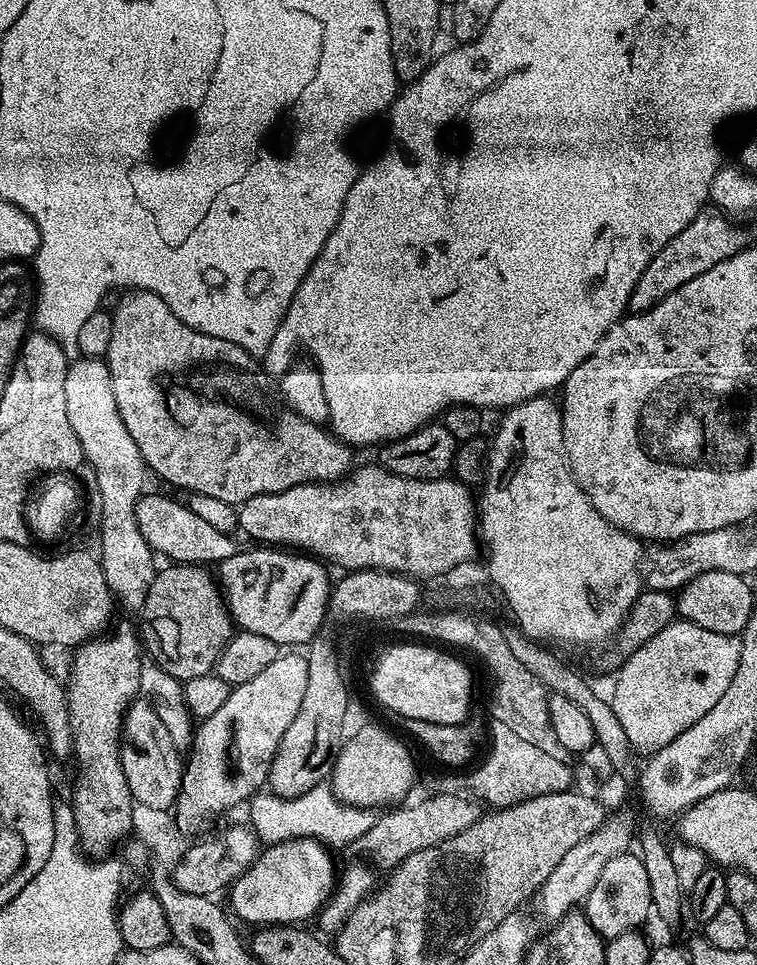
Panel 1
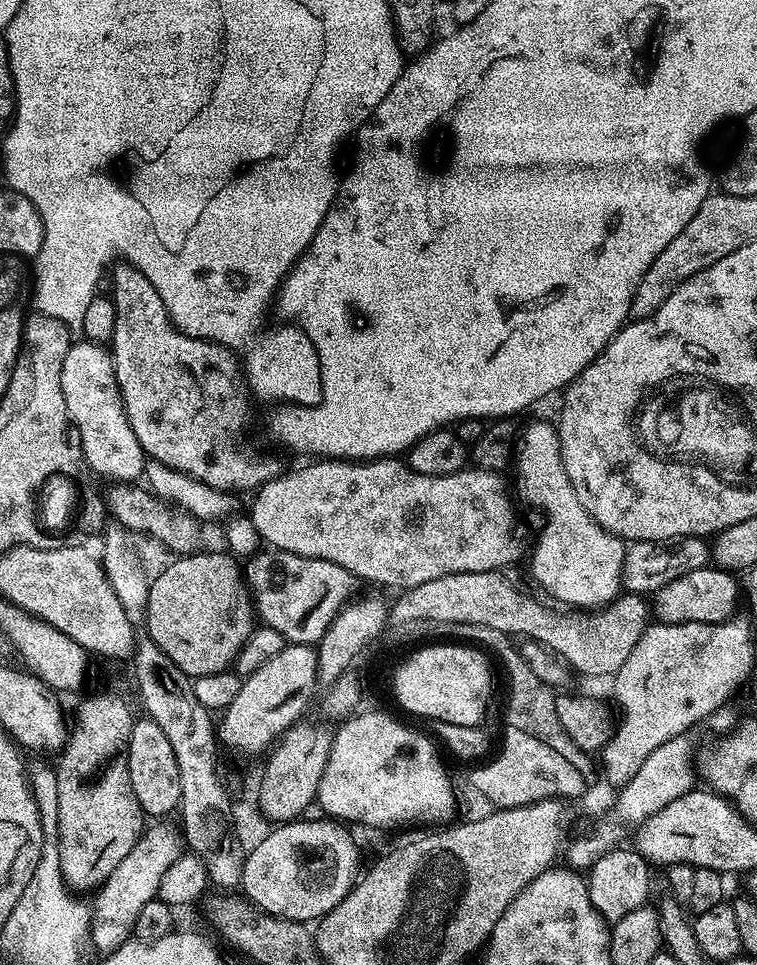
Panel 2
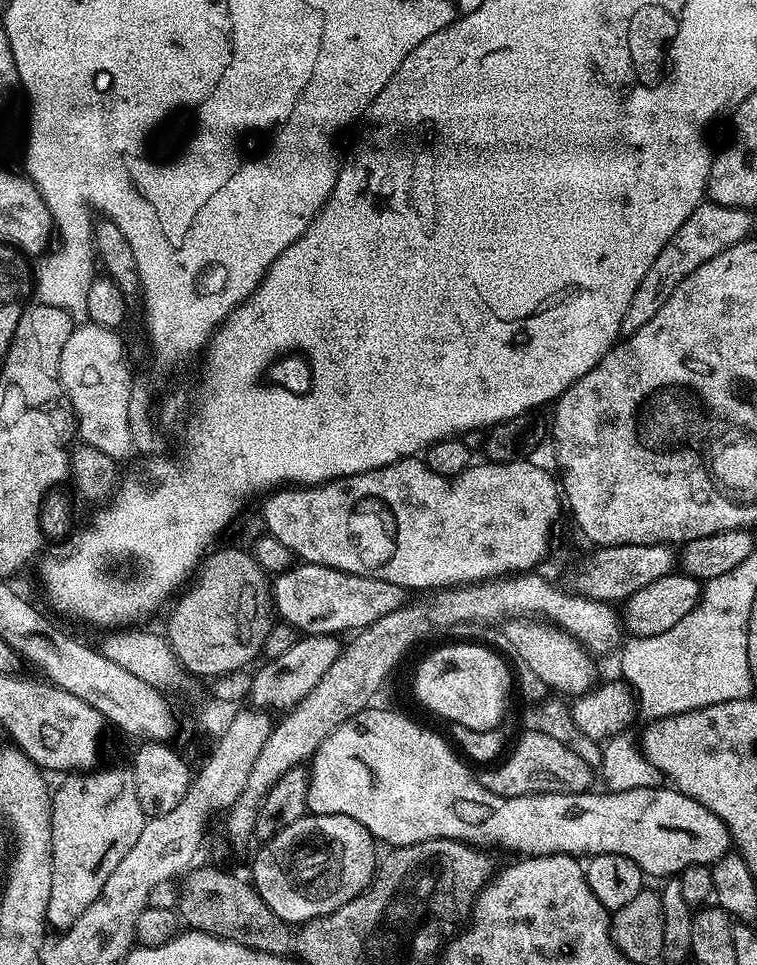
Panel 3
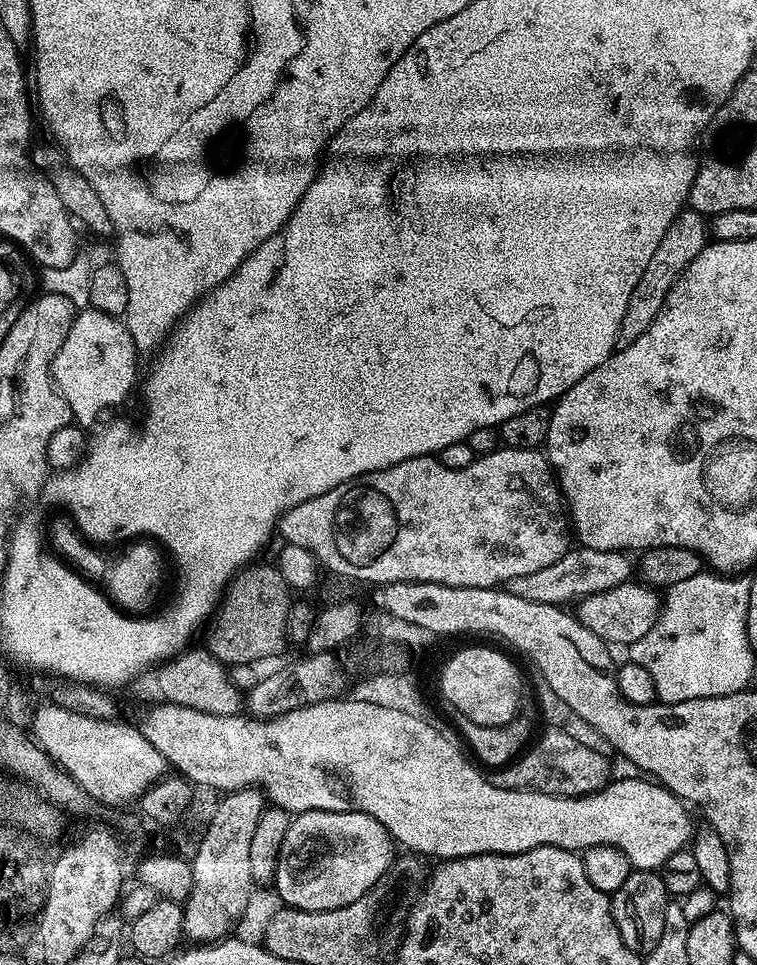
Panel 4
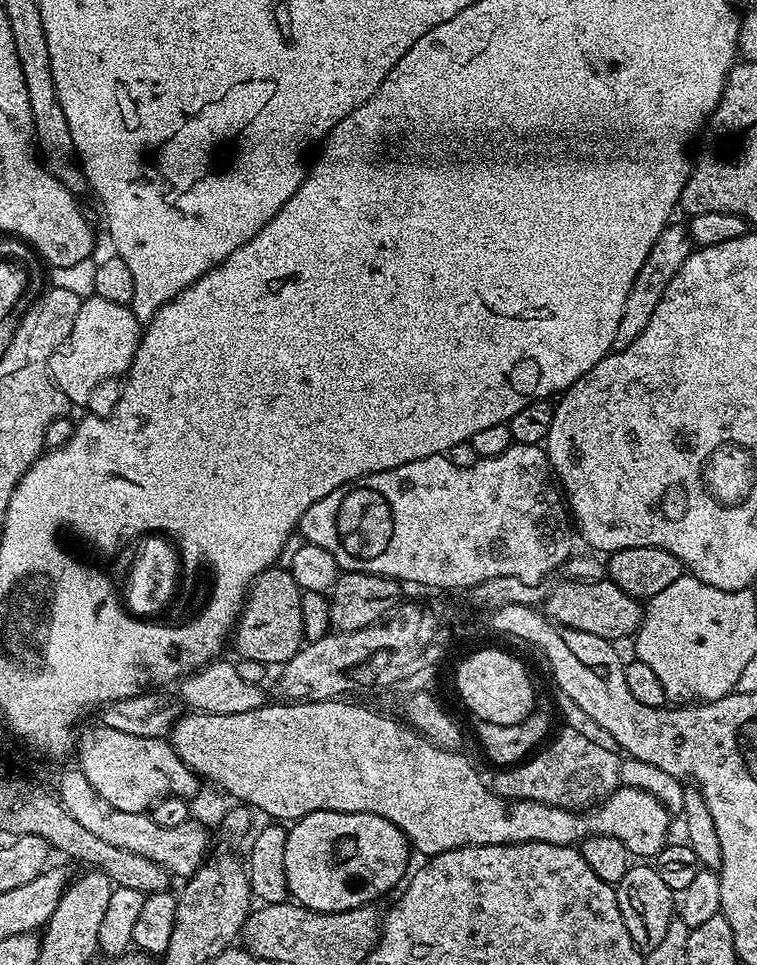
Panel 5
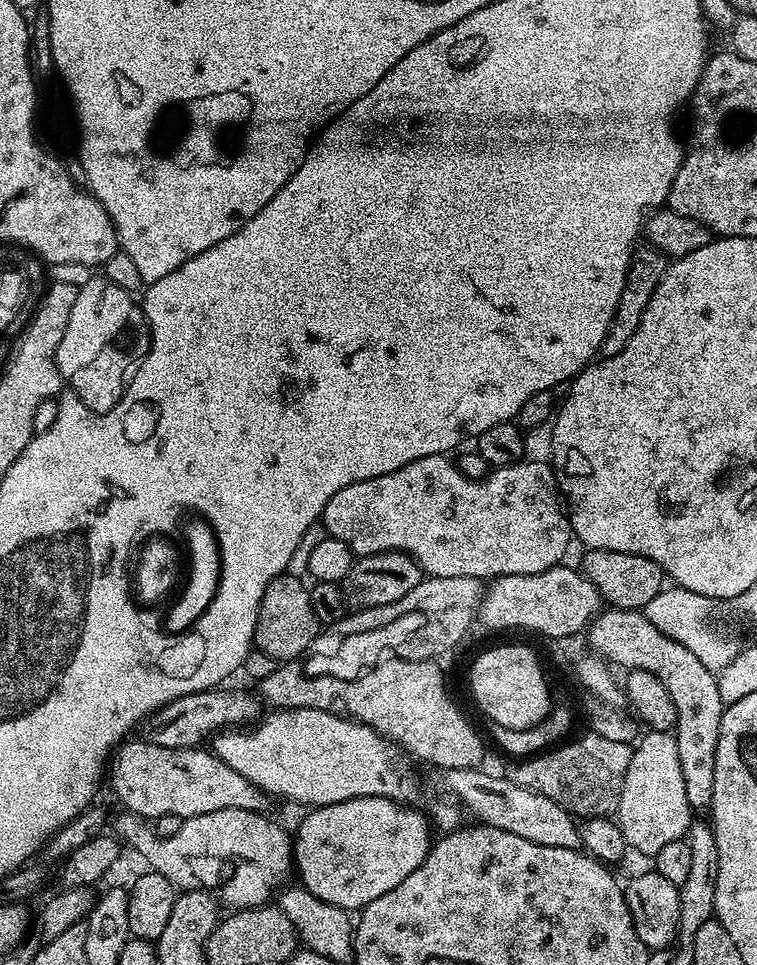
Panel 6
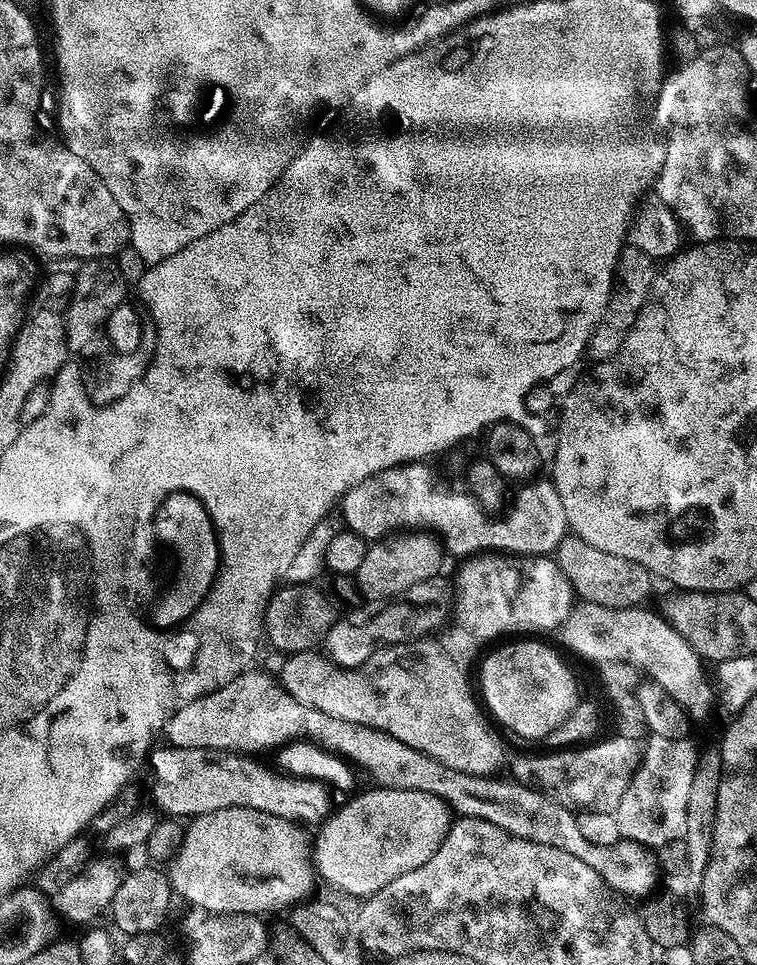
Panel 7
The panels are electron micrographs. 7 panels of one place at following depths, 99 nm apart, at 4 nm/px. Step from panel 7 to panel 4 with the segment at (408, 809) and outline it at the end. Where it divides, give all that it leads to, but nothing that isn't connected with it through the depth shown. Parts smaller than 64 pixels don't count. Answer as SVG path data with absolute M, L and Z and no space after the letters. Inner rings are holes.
M308 811L299 813L292 821L290 830L286 830L286 839L282 841L282 848L276 858L276 876L274 879L274 889L280 895L280 904L291 908L304 909L307 912L317 912L318 910L340 909L349 905L350 902L357 901L362 894L366 893L388 872L389 866L394 862L394 842L388 831L374 818L361 812L332 812L332 811Z

